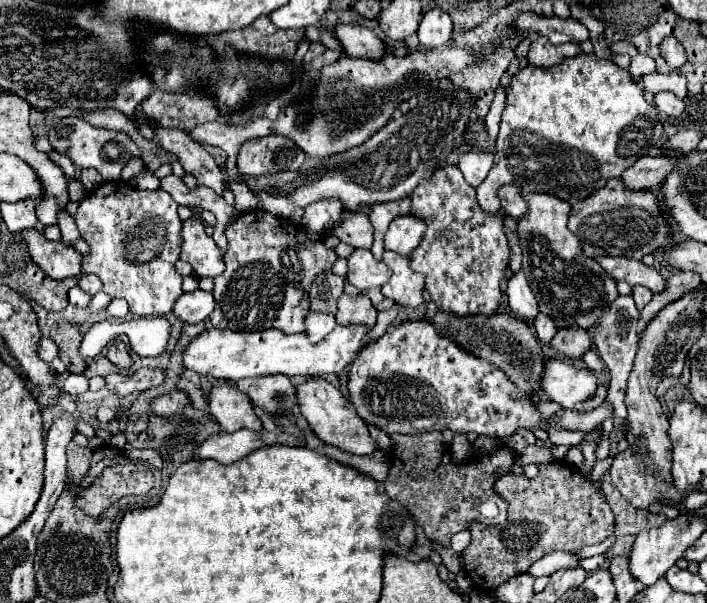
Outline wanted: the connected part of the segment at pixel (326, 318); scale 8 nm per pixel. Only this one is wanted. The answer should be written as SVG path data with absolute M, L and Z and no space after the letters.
M310 311L306 315L306 335L312 343L322 341L334 327L336 327L336 319L332 313L318 313L318 311Z

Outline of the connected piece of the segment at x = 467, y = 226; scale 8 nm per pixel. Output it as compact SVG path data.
M444 163L432 179L422 179L412 193L412 215L424 219L426 233L420 247L412 251L410 267L426 275L426 289L432 301L458 315L494 315L502 301L500 279L508 267L510 249L504 235L504 213L490 215L480 209L476 189L470 187L458 165Z

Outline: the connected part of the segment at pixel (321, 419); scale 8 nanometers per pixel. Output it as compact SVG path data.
M322 377L308 379L300 385L296 385L296 397L300 403L300 413L304 415L304 419L312 427L312 431L324 443L342 447L342 449L356 453L356 455L368 455L376 449L376 443L368 433L368 425L356 415L356 409L352 407L352 403L330 381L322 379Z

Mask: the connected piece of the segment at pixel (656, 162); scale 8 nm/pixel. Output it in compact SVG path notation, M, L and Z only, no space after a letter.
M644 155L632 167L628 167L628 171L620 175L620 179L628 189L636 189L636 191L656 189L660 187L660 183L666 179L666 175L672 171L674 165L676 165L676 159Z

